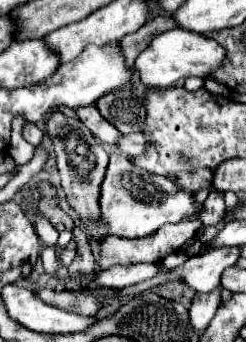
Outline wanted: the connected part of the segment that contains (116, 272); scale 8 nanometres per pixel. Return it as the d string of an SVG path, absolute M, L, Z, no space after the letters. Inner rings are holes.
M132 264L132 266L112 266L104 272L98 272L92 276L94 284L104 286L104 288L128 288L134 286L146 278L156 276L158 272L162 272L162 268L158 264Z

